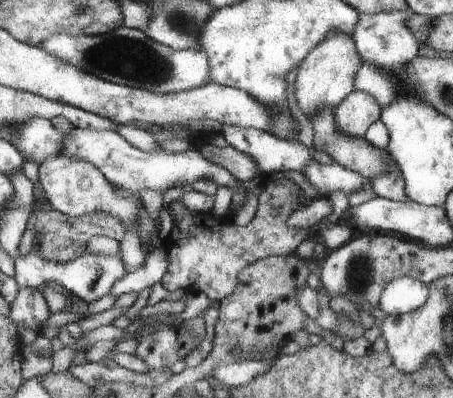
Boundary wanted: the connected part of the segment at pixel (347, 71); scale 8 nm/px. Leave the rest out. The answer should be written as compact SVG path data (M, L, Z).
M339 30L327 32L327 36L303 56L297 67L293 96L303 116L309 119L321 108L337 106L349 92L353 91L353 76L359 70L361 63L351 35Z

